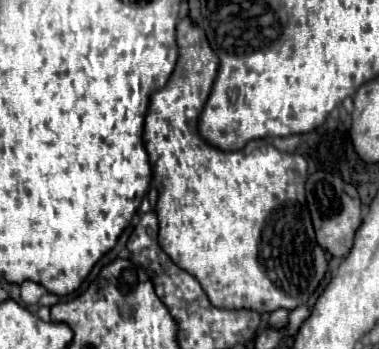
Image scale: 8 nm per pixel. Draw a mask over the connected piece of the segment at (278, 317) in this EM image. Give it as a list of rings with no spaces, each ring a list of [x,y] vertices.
[[[280,308],[272,312],[268,318],[268,326],[274,330],[282,330],[286,328],[286,324],[288,324],[288,312],[285,309]]]

